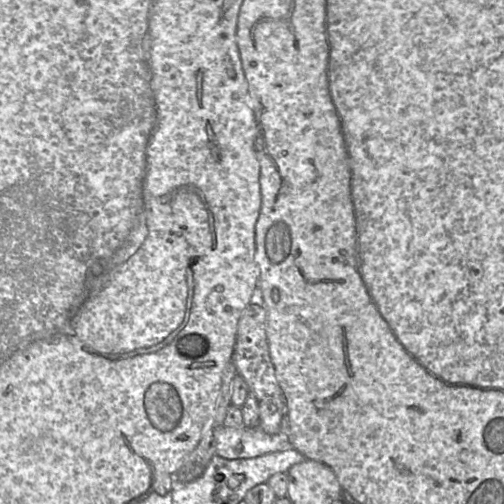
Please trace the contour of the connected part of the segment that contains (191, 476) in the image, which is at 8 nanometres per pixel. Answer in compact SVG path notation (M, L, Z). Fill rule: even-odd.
M202 433L186 463L176 474L177 483L188 483L200 477L210 460L216 455L212 433Z

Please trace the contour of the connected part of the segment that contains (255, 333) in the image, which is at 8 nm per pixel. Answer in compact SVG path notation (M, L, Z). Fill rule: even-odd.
M259 300L250 303L239 319L232 363L238 375L247 383L250 394L253 394L258 402L259 427L270 435L279 433L286 414L286 402L270 358L266 333L266 310Z

